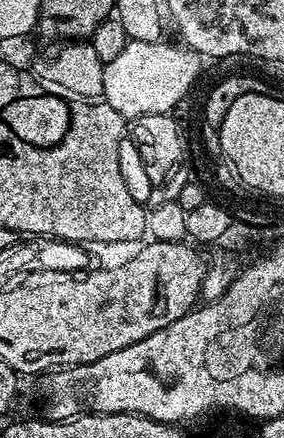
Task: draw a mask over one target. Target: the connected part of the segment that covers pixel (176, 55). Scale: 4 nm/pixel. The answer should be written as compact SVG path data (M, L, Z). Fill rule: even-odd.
M167 40L157 42L132 42L128 41L125 52L120 52L114 60L103 67L103 97L124 119L134 120L146 114L170 114L175 105L191 90L191 85L199 78L200 55L187 49L182 44L170 46Z

